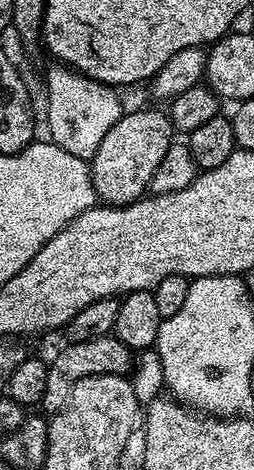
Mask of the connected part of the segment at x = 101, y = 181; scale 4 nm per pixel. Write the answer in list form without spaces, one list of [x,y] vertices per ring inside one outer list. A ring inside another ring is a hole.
[[[126,111],[104,135],[91,159],[98,201],[109,206],[124,206],[142,199],[149,192],[149,183],[155,170],[159,170],[159,162],[163,162],[163,154],[167,154],[174,140],[173,125],[164,111]]]

